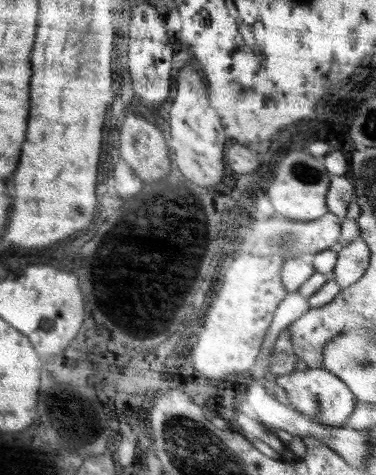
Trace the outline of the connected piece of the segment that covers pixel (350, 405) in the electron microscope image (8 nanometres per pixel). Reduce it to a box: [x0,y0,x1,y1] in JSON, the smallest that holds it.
[275,366,358,426]

